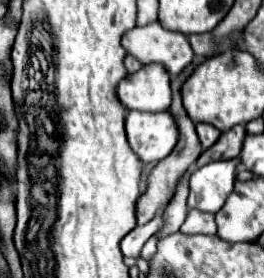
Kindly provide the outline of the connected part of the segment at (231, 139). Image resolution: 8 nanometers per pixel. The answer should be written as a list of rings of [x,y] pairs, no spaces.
[[[235,125],[229,131],[223,131],[219,141],[201,153],[201,157],[197,159],[197,167],[203,167],[211,161],[219,161],[219,159],[235,159],[241,155],[243,149],[243,139],[247,137],[247,131],[243,125]]]

